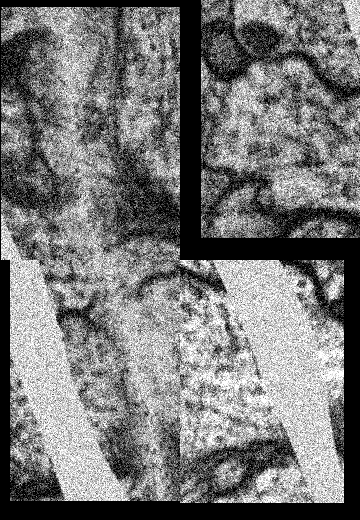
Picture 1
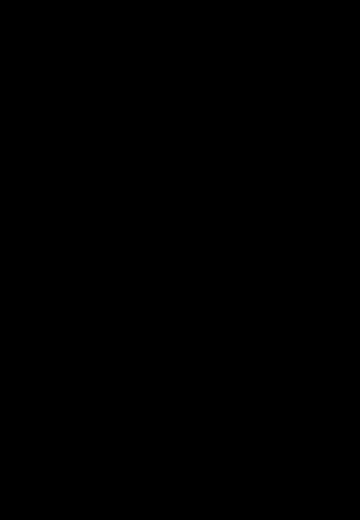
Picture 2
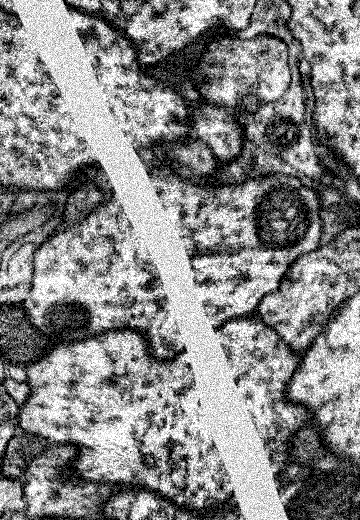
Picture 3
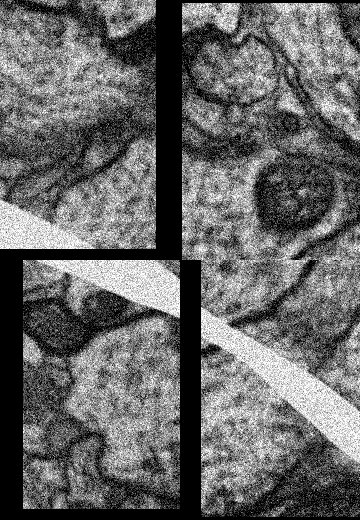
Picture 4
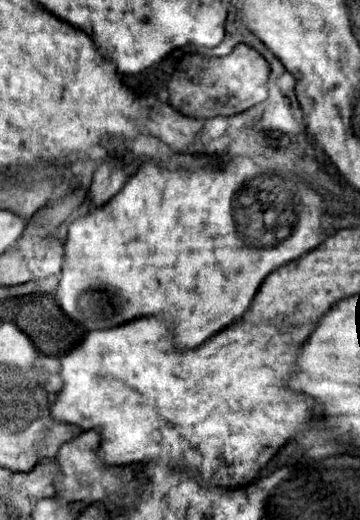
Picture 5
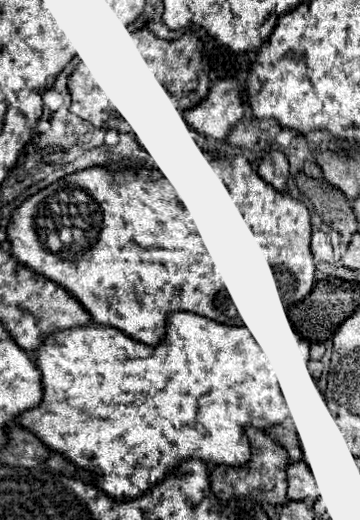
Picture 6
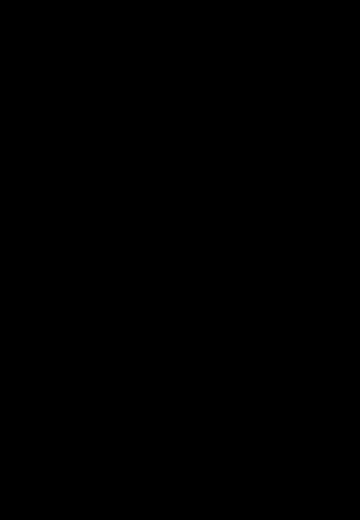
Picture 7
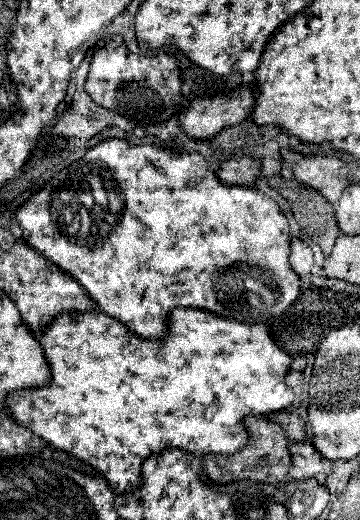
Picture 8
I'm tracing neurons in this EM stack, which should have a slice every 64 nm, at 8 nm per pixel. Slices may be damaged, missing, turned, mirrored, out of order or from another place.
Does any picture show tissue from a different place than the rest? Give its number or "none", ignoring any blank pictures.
none

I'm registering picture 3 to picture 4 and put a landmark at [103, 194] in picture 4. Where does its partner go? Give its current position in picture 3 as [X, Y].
[86, 241]

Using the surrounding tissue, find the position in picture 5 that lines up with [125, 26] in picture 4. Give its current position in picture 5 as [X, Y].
[136, 60]

